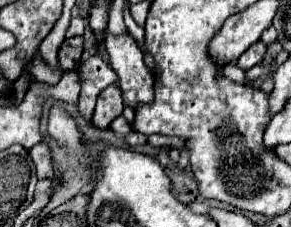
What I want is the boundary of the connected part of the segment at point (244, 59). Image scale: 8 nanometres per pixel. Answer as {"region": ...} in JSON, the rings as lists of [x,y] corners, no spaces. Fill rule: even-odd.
{"region":[[[258,41],[258,43],[254,43],[248,51],[244,51],[244,53],[238,57],[238,61],[236,61],[236,63],[238,63],[238,67],[240,67],[240,69],[248,71],[248,69],[252,69],[254,65],[262,63],[264,53],[266,53],[266,47]]]}

